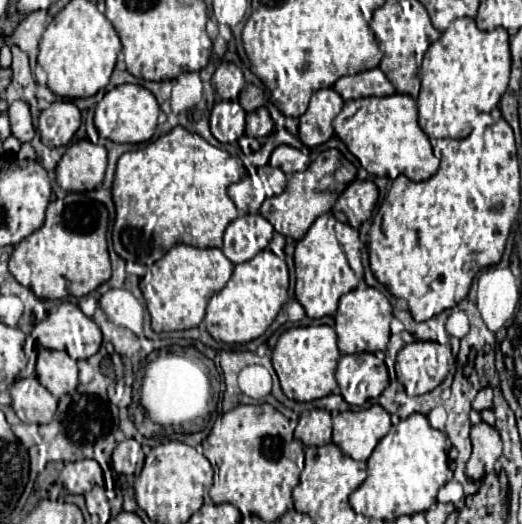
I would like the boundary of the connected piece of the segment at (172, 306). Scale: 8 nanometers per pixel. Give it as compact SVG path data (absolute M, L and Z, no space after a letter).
M176 244L154 266L148 267L140 281L140 289L147 301L154 332L186 330L202 322L206 304L212 294L220 292L230 280L234 264L222 254L220 248L194 248Z

